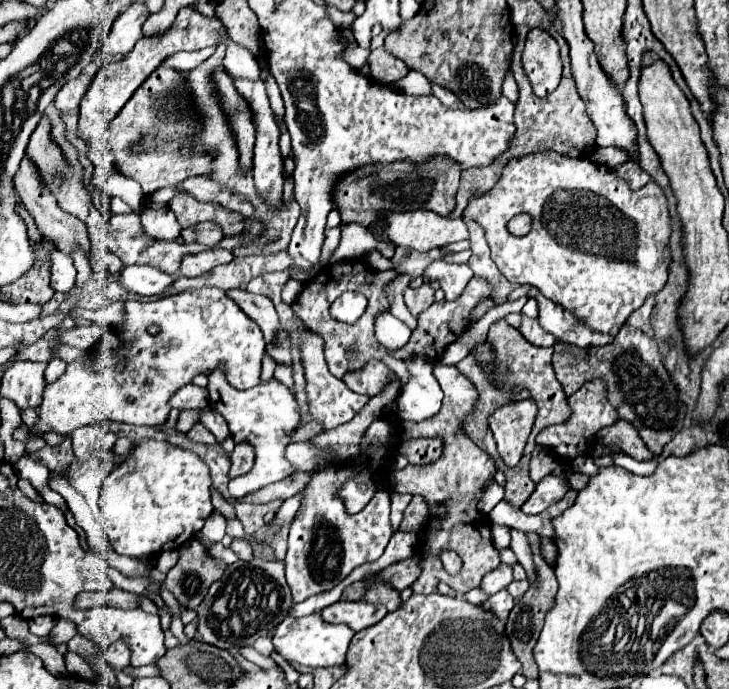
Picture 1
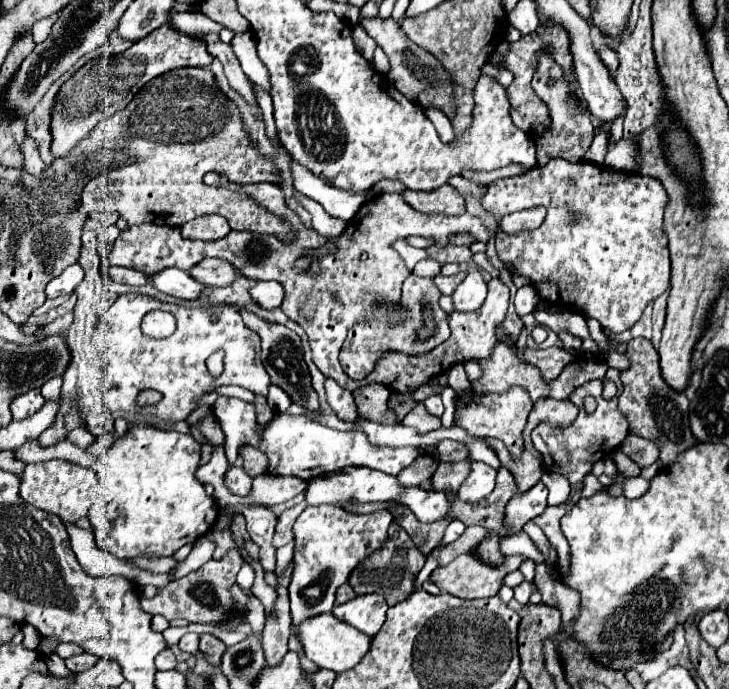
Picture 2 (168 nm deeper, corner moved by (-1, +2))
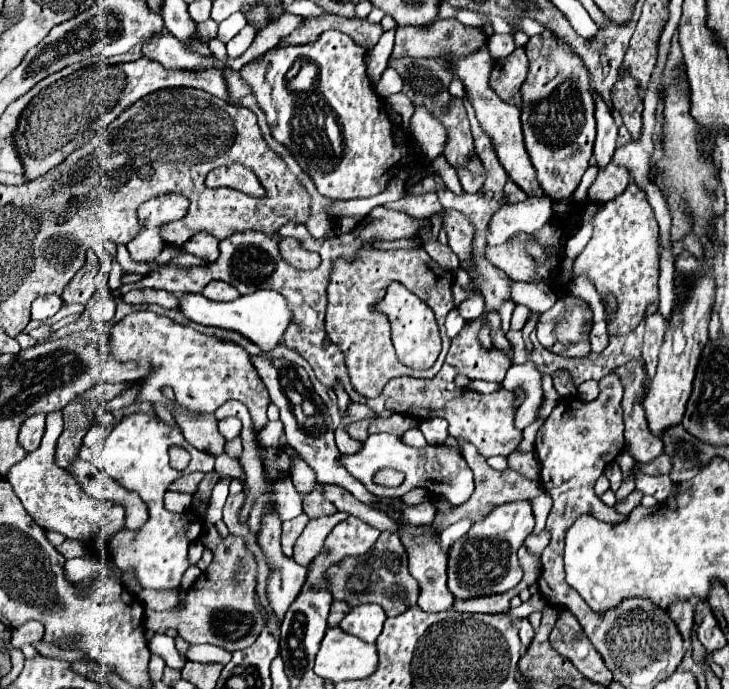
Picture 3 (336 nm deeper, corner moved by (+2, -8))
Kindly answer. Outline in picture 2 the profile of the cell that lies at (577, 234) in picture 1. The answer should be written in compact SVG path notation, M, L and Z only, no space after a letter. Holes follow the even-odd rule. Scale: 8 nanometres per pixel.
M551 159L547 165L543 167L535 167L531 171L527 171L525 175L519 175L519 177L505 177L505 179L499 179L495 183L489 185L489 195L485 195L481 199L481 205L485 211L489 211L497 223L507 215L507 213L513 213L513 211L523 211L523 209L529 209L529 207L535 207L535 205L541 205L547 209L547 217L543 221L543 225L535 231L529 231L529 233L518 233L515 235L509 235L505 231L501 231L497 227L497 233L495 233L495 247L497 247L497 255L501 259L501 263L513 267L513 271L517 275L523 275L527 277L533 287L537 289L539 297L551 305L559 305L559 307L567 307L569 311L577 311L577 313L583 313L587 317L593 317L601 323L601 327L605 331L611 331L611 333L623 333L627 331L629 327L633 327L637 323L637 319L641 317L641 313L645 311L645 307L655 301L667 287L669 287L669 249L667 249L667 235L663 233L663 213L669 205L669 195L667 191L663 189L661 181L655 179L655 177L645 177L645 175L639 175L639 173L633 173L633 171L615 171L615 169L607 169L605 165L597 165L597 163L589 163L589 161L579 161L579 163L571 163L567 159Z

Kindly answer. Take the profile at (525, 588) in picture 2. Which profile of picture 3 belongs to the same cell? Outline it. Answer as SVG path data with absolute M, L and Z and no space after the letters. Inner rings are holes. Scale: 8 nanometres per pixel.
M522 619L520 621L520 641L522 641L522 649L526 651L526 647L532 643L532 639L534 639L534 629L532 629L532 625L528 623L528 619Z

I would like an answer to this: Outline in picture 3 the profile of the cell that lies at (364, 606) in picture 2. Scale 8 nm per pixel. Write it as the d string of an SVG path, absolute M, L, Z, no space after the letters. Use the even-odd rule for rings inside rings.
M358 605L340 621L340 629L362 641L374 643L382 631L384 619L386 615L380 605Z

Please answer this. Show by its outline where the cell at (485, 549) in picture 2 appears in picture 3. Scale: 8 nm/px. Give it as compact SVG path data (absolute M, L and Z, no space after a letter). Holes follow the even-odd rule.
M528 501L506 503L490 511L484 521L474 523L466 535L462 535L448 549L448 589L456 599L476 599L484 595L496 595L510 591L522 579L522 567L516 551L534 529L534 515Z

